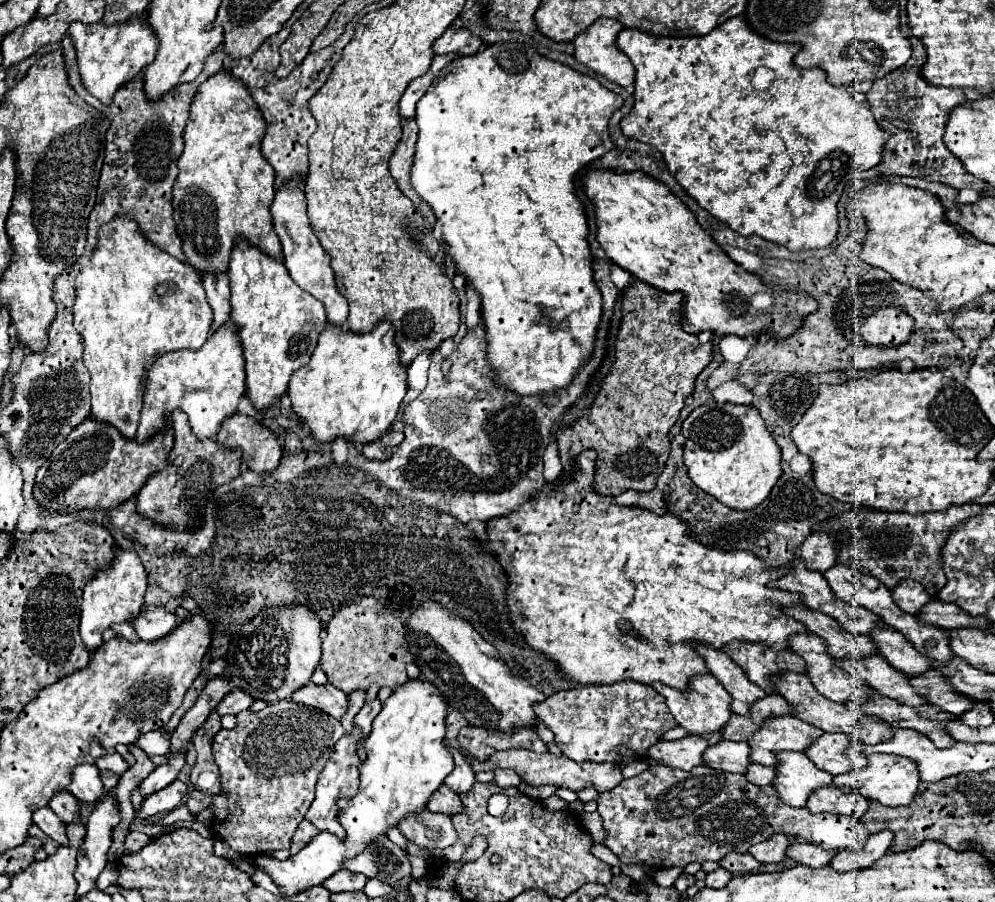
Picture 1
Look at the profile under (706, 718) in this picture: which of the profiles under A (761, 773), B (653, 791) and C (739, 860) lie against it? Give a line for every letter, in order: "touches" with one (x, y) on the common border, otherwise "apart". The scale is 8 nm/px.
A: apart
B: apart
C: apart

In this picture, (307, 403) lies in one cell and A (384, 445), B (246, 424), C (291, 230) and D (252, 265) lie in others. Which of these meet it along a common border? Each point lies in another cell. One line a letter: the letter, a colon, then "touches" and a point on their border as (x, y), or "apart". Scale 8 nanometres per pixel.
A: touches (377, 438)
B: apart
C: touches (335, 324)
D: touches (309, 359)

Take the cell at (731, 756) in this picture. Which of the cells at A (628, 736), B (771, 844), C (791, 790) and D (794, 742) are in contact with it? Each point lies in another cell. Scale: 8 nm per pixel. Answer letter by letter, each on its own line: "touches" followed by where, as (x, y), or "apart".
A: apart
B: apart
C: apart
D: touches (748, 752)

